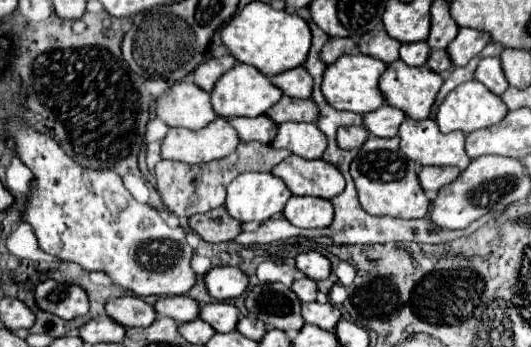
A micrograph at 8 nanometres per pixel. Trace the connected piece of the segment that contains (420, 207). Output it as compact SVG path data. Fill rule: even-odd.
M370 136L358 150L350 164L350 174L356 182L358 200L362 208L372 216L392 216L392 218L424 218L430 210L430 200L426 198L418 176L416 164L402 156L400 140Z

